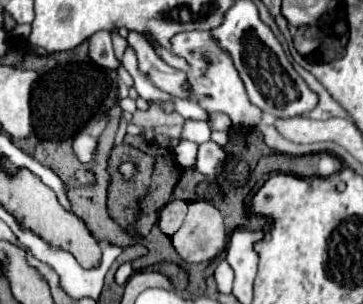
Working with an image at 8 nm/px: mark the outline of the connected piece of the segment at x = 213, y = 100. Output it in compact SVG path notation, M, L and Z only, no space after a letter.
M192 30L192 32L180 32L172 38L172 52L186 58L188 64L192 66L192 70L188 72L188 80L192 84L194 96L198 98L198 104L212 112L224 112L230 116L234 126L244 126L244 128L252 128L262 120L262 110L258 110L258 106L250 104L248 94L244 90L244 84L230 60L230 56L226 52L222 52L216 42L212 40L210 32L200 32L200 30Z

